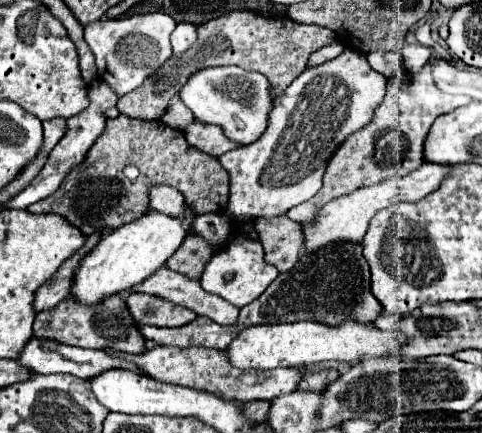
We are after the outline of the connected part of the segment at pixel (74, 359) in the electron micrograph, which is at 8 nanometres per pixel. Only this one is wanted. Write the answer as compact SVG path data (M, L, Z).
M32 336L28 342L26 342L26 348L22 350L22 356L18 356L16 360L18 364L38 372L38 374L74 374L78 378L92 378L108 368L128 368L128 370L134 370L134 372L140 372L134 364L128 364L120 358L114 358L114 356L108 356L106 352L102 350L84 350L84 348L74 348L74 346L66 346L66 344L58 344L56 340L38 340L38 336Z

